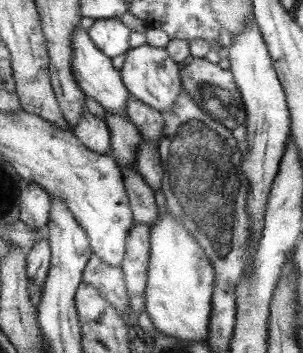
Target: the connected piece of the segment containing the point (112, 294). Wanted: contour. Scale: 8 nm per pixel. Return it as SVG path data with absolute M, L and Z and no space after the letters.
M93 254L85 267L82 282L97 289L101 297L104 297L117 313L125 316L127 322L130 295L126 289L121 266L111 267Z

